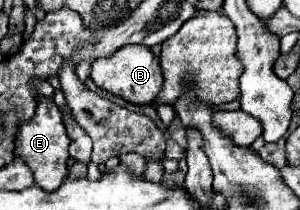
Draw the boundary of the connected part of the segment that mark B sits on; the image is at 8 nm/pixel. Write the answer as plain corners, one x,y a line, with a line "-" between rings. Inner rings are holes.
123,46
121,50
117,50
113,56
103,58
103,60
95,60
91,66
91,80
115,94
121,96
125,102
137,104
137,106
145,106
145,104
153,104
157,94
161,92
163,86
163,72
161,72
161,64
159,64
159,56
155,56
151,52
151,48
147,46

